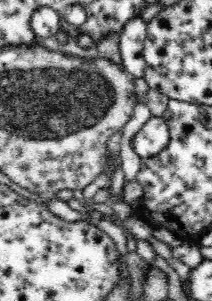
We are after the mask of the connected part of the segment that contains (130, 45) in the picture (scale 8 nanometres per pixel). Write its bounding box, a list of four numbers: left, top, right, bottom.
[119,16,146,78]

